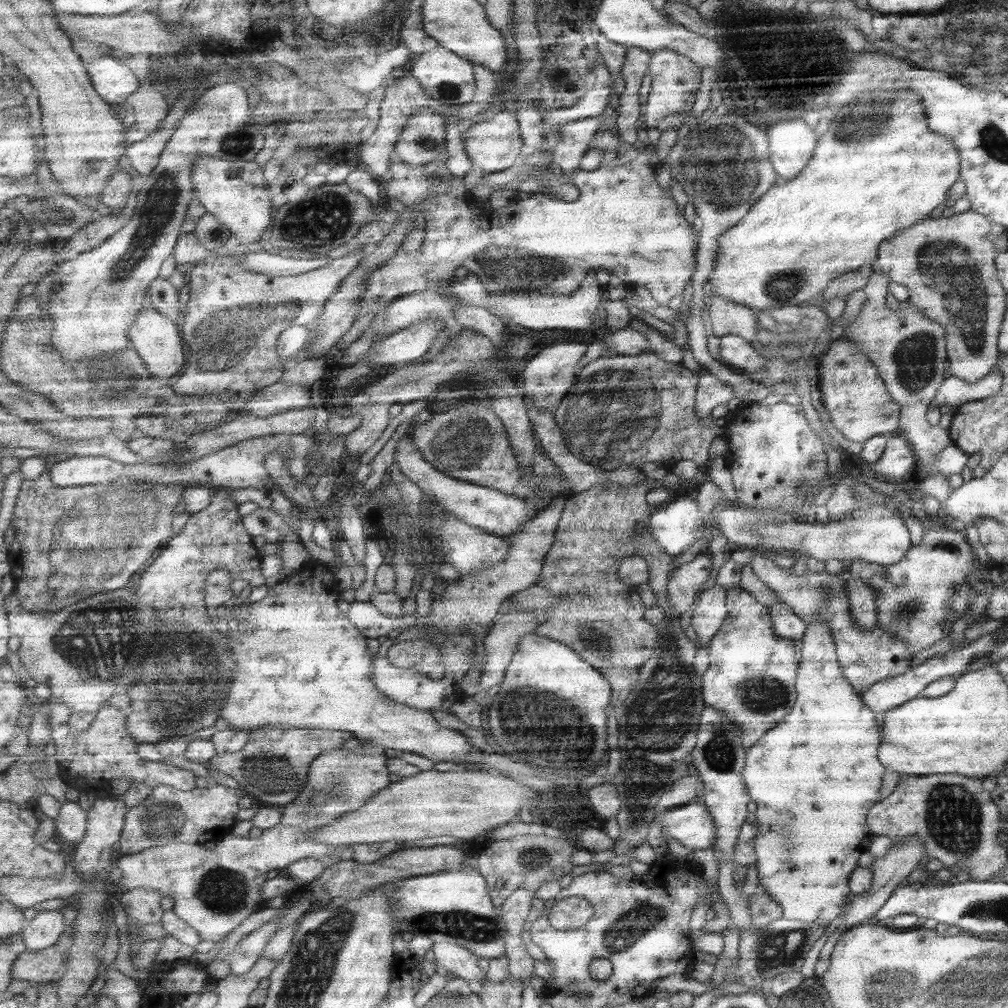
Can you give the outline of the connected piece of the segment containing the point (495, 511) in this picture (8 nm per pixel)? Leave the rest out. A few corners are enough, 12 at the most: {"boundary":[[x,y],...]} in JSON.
{"boundary":[[411,436],[401,472],[455,518],[489,534],[521,532],[541,510],[495,488],[449,478]]}

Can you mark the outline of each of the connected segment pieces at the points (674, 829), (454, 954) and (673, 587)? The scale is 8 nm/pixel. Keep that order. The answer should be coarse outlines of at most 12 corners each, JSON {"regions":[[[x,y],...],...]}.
{"regions":[[[703,800],[657,816],[665,838],[689,850],[715,846]],[[451,942],[433,946],[435,966],[481,994],[487,972],[479,954]],[[699,556],[675,570],[671,604],[687,612],[713,572],[711,556]]]}

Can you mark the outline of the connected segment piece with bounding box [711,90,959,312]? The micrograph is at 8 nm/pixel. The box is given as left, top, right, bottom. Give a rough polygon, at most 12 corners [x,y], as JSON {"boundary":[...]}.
{"boundary":[[915,92],[839,108],[719,240],[767,312],[871,266],[959,182]]}

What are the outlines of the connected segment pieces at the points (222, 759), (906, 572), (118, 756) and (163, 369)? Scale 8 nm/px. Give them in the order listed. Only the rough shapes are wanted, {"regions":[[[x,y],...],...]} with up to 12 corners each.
{"regions":[[[253,730],[209,770],[253,800],[287,808],[323,752],[357,738],[327,730]],[[961,532],[923,536],[867,584],[877,628],[911,656],[971,610],[979,578]],[[49,700],[61,776],[77,792],[111,794],[111,780],[197,788],[197,774],[141,762],[121,710],[103,706],[73,736],[73,710]],[[151,302],[129,330],[133,350],[167,384],[187,366],[177,322]]]}

